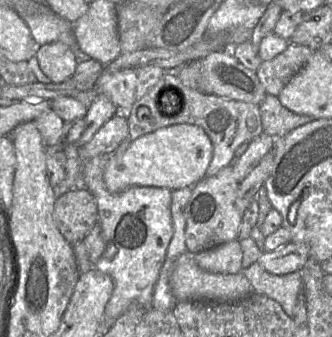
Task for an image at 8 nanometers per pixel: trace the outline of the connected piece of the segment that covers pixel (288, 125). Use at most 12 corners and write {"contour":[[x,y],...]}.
{"contour":[[266,94],[259,104],[263,133],[279,138],[309,123]]}

